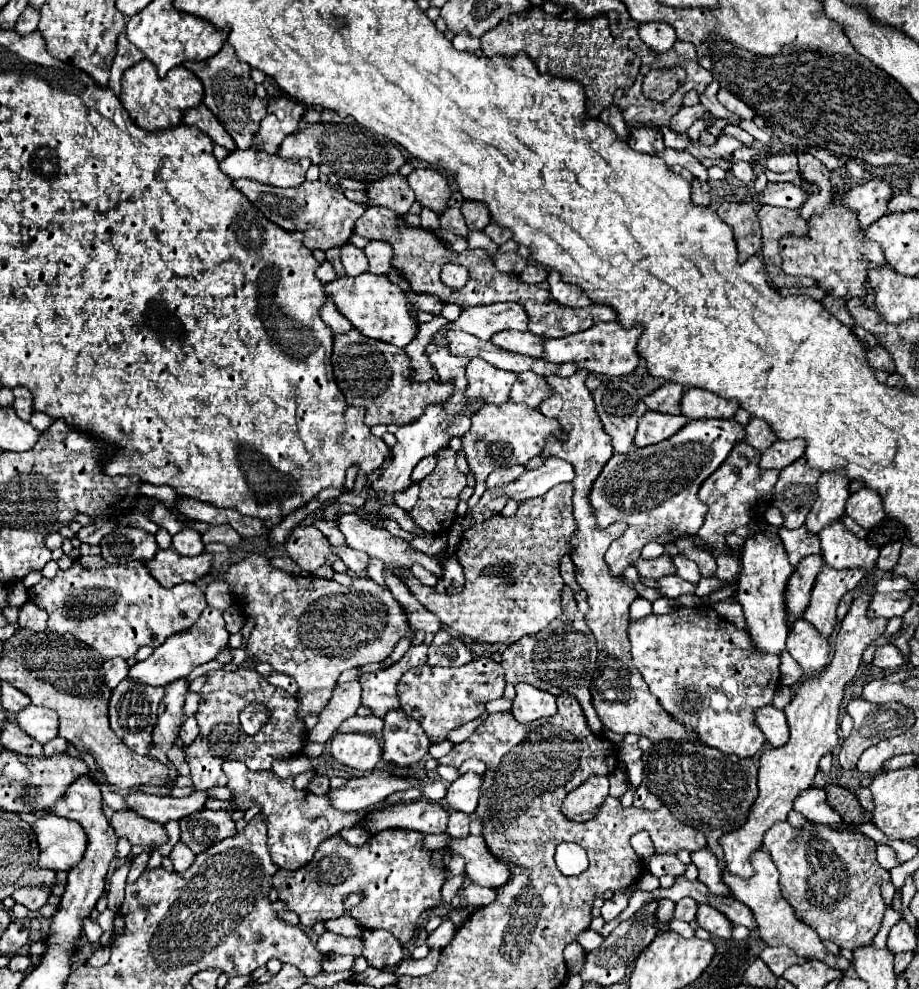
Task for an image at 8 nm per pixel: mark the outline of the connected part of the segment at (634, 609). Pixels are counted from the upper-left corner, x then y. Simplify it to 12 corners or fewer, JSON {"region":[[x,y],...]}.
{"region":[[637,598],[631,604],[631,620],[649,616],[651,602]]}

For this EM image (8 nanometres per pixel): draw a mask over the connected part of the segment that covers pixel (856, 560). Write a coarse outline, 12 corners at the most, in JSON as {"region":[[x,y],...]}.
{"region":[[841,518],[817,534],[825,564],[871,572],[879,550]]}

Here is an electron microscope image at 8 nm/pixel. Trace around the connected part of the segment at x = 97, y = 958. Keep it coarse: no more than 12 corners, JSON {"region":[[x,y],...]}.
{"region":[[99,946],[87,960],[89,966],[109,962],[109,946]]}

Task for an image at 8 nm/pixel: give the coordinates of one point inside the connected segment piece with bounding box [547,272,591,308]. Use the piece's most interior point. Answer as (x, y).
(569, 295)

